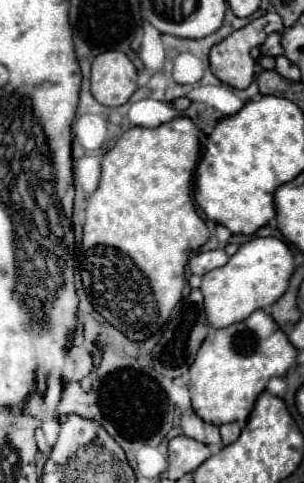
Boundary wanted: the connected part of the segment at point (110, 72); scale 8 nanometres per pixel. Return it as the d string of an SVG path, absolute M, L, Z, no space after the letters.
M104 51L92 61L90 83L98 103L118 107L138 89L138 69L124 51Z

